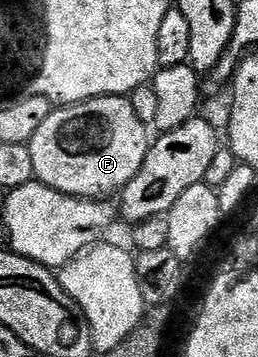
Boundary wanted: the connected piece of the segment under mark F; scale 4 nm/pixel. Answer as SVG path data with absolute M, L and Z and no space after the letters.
M114 94L104 98L90 98L87 102L76 102L74 106L59 106L52 109L49 120L33 132L33 140L27 143L29 156L33 156L33 172L42 186L53 188L74 198L107 200L118 195L141 172L141 164L147 159L149 127L137 120L130 97Z

